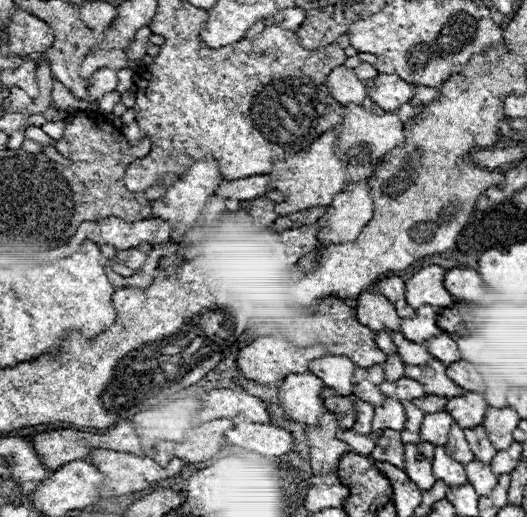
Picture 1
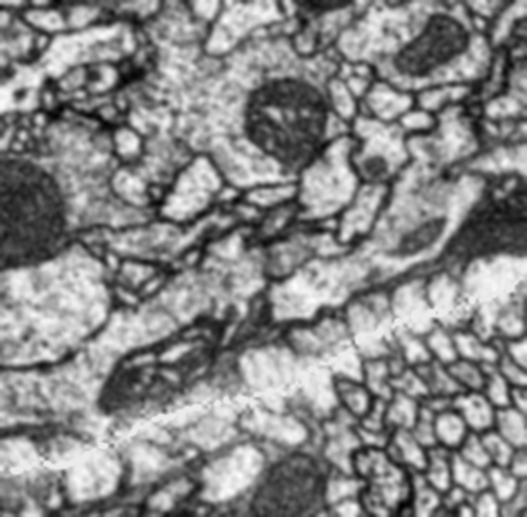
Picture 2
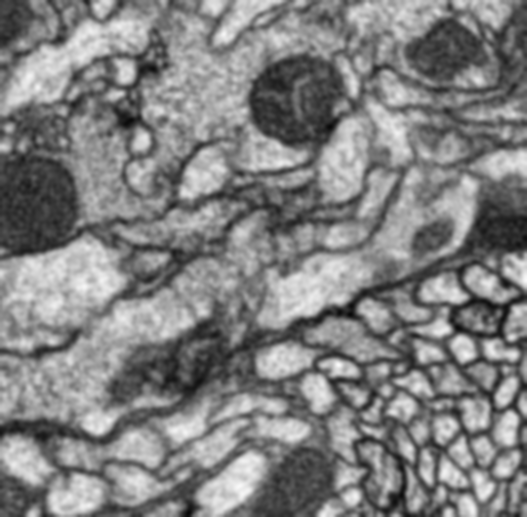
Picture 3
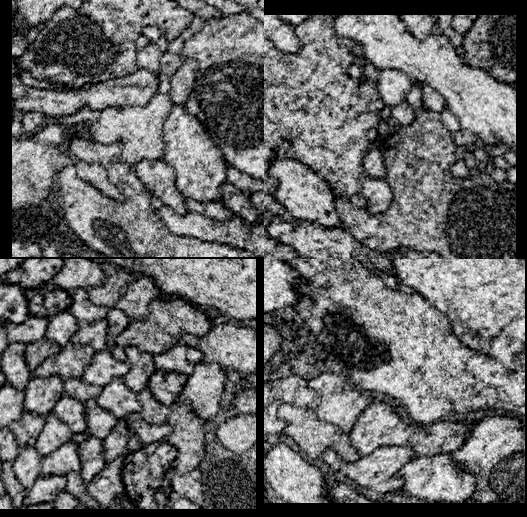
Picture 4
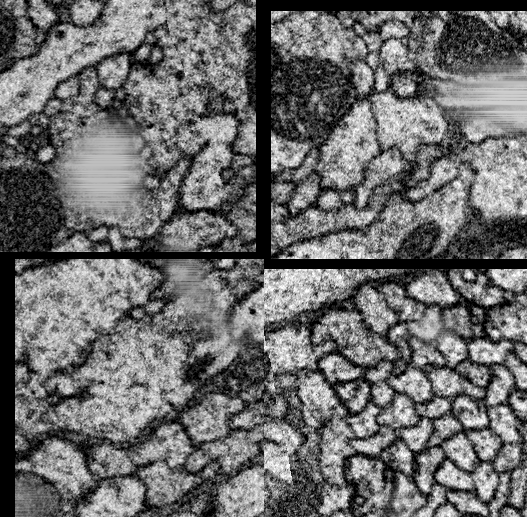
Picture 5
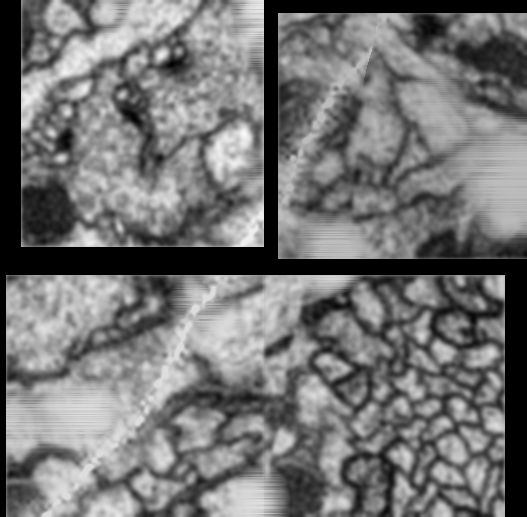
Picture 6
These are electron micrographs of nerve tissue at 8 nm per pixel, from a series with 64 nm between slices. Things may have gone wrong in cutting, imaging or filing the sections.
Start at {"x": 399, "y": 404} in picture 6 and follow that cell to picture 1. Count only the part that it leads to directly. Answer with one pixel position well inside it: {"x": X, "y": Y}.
{"x": 391, "y": 416}

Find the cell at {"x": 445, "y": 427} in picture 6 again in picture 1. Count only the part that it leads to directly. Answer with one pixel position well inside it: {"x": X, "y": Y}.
{"x": 435, "y": 427}

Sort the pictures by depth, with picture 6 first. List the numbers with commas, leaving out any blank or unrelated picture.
6, 5, 4, 3, 2, 1

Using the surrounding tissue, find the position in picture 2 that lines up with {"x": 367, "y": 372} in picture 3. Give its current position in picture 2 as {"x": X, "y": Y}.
{"x": 370, "y": 372}

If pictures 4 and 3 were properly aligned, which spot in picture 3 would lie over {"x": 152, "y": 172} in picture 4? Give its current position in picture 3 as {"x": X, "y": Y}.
{"x": 388, "y": 175}

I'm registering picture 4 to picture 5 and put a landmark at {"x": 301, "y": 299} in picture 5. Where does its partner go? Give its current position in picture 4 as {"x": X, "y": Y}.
{"x": 214, "y": 295}

